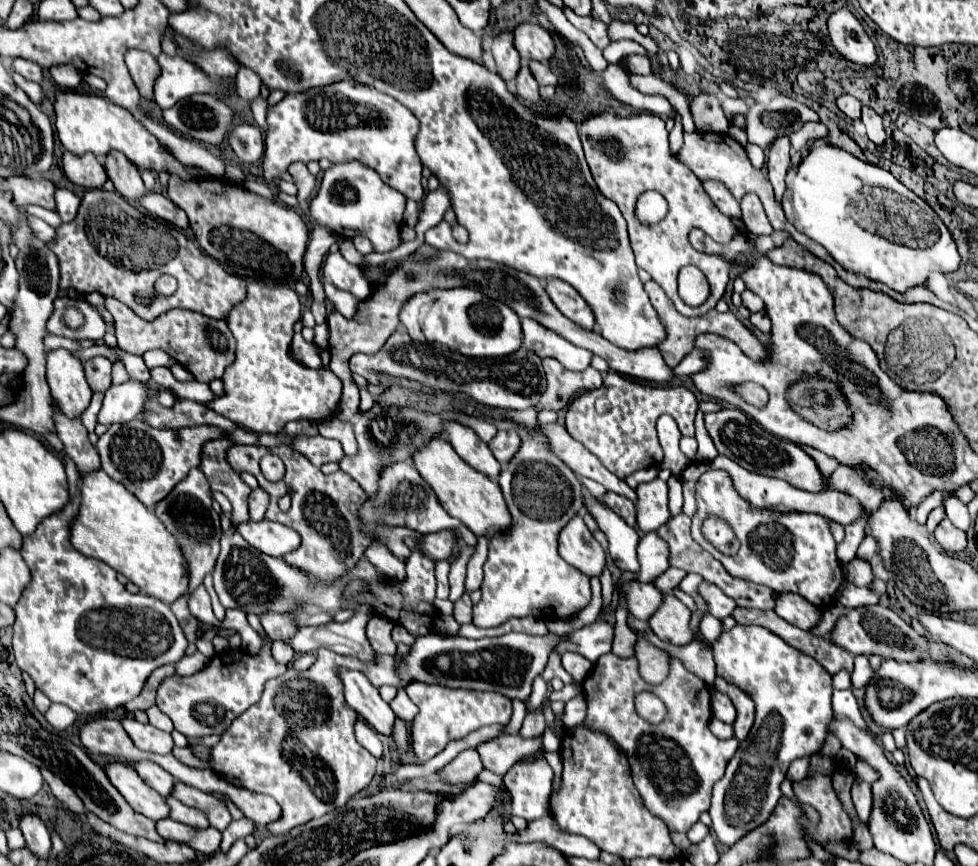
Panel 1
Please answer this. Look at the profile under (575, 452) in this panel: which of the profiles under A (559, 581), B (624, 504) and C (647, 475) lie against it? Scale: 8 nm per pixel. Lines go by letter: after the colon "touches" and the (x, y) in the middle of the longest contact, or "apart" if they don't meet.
A: touches (557, 456)
B: touches (620, 494)
C: touches (629, 485)

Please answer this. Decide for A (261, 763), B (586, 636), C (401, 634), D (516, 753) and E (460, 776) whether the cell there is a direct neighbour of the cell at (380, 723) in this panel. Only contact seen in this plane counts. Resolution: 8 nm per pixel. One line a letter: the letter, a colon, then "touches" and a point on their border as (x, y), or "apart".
A: touches (343, 685)
B: apart
C: apart
D: apart
E: apart

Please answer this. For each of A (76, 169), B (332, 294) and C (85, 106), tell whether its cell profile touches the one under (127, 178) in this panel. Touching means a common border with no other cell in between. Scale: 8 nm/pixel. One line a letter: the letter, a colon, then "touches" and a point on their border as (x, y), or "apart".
A: touches (104, 169)
B: apart
C: touches (125, 157)

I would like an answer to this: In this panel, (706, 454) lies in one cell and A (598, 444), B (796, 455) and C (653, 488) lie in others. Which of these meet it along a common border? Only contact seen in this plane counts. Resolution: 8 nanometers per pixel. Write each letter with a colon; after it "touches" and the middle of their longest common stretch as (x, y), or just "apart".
A: touches (694, 423)
B: touches (709, 434)
C: apart

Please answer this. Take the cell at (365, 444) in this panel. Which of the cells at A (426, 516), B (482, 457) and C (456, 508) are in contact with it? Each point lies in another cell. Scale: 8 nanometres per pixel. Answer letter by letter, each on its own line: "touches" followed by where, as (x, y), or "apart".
A: touches (380, 473)
B: touches (466, 426)
C: touches (425, 446)

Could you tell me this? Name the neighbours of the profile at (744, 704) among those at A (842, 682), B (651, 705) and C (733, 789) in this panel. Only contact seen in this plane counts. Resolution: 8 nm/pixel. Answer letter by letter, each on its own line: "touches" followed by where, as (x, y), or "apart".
A: apart
B: apart
C: touches (748, 696)

